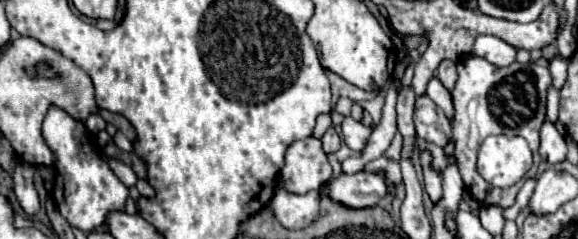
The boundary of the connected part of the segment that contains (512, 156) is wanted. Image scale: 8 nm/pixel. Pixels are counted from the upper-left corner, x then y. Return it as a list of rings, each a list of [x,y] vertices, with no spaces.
[[[492,135],[478,149],[478,173],[494,187],[512,187],[532,167],[532,151],[524,137]]]

